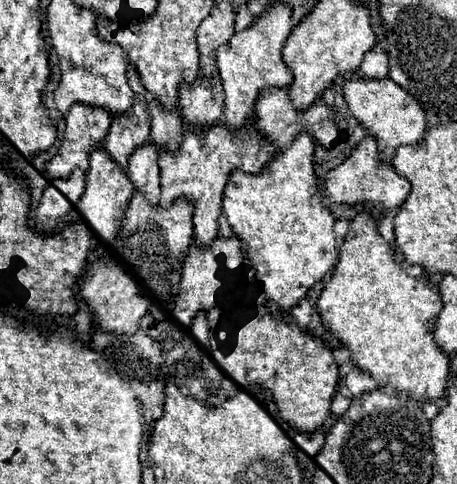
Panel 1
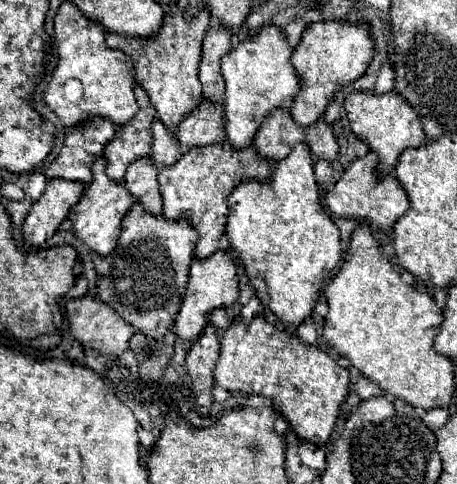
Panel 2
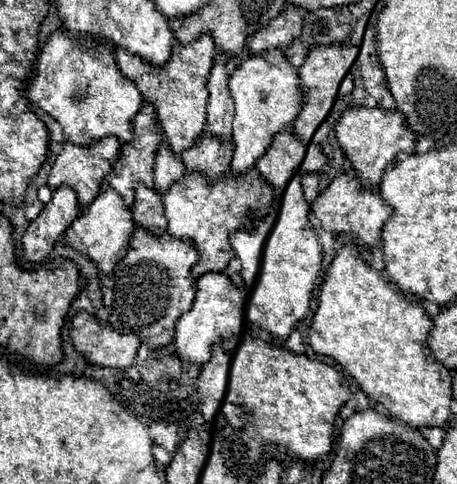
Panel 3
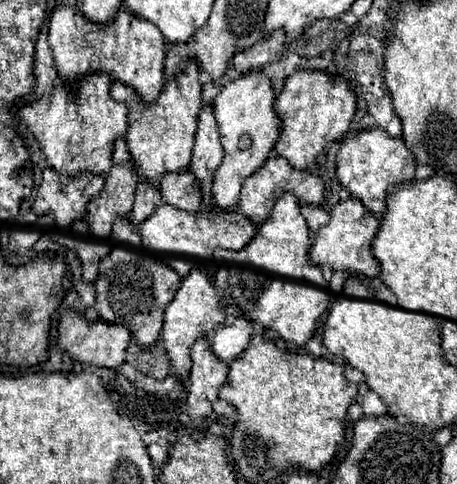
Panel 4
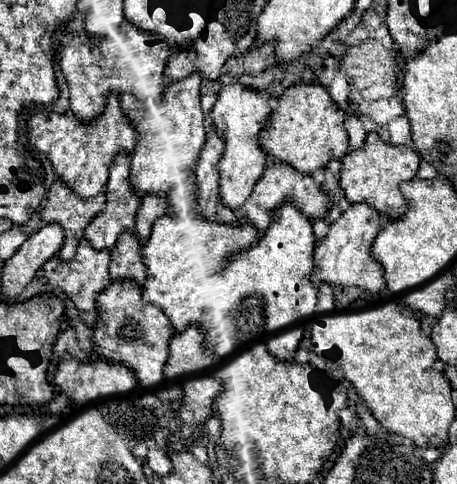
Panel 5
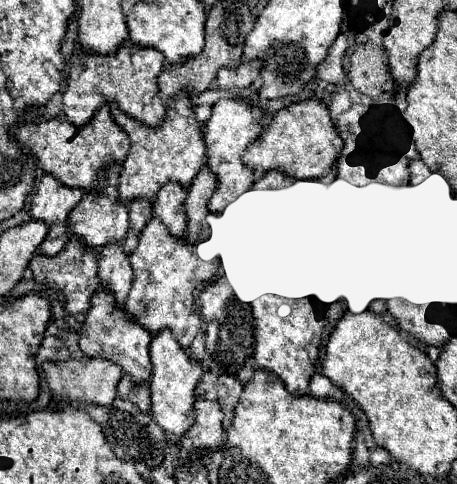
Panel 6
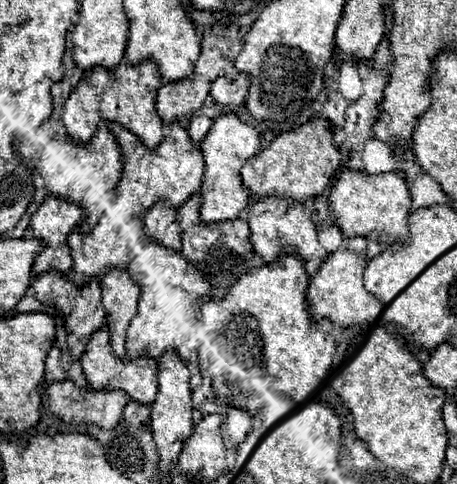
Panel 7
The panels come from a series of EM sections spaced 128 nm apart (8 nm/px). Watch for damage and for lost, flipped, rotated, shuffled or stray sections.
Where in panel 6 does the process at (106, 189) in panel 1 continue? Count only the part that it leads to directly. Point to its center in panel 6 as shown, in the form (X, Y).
(76, 269)

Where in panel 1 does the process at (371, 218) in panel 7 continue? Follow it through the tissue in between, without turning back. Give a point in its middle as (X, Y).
(395, 118)

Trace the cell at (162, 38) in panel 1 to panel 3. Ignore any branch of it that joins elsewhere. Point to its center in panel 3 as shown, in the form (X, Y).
(179, 92)

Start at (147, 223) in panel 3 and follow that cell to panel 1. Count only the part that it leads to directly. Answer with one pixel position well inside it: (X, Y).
(143, 168)

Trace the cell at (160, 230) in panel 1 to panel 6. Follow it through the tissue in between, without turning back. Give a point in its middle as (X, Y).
(109, 333)

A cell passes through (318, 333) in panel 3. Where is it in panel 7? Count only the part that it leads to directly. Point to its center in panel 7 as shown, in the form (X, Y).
(397, 412)

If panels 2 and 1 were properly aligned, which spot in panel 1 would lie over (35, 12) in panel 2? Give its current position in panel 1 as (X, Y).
(27, 20)

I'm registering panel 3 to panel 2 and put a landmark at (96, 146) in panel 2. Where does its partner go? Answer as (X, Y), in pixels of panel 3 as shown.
(105, 149)

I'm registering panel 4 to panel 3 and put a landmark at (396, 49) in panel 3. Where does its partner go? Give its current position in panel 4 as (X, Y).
(399, 57)

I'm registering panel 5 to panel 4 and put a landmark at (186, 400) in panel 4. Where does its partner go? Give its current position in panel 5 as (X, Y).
(175, 399)

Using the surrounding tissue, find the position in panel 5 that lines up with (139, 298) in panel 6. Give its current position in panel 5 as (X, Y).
(148, 316)

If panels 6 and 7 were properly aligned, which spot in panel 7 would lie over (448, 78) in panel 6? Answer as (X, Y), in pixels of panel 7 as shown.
(454, 83)

